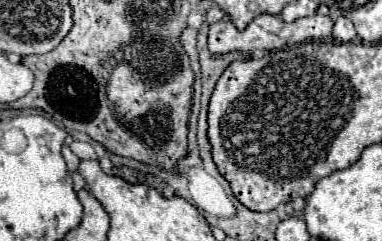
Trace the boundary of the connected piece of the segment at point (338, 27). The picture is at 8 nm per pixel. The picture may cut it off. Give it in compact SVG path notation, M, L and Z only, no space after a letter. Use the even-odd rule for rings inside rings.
M337 17L335 25L333 25L333 37L337 41L353 41L357 37L353 23L347 17Z

